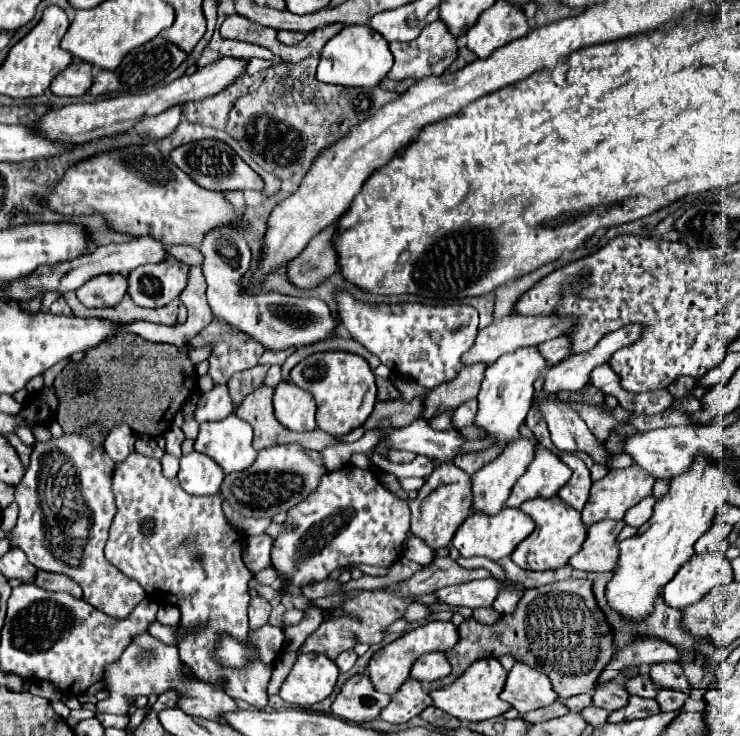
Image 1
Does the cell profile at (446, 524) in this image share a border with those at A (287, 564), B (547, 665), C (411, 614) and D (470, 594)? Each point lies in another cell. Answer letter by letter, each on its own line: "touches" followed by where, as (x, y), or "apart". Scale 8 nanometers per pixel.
A: touches (410, 515)
B: apart
C: apart
D: apart

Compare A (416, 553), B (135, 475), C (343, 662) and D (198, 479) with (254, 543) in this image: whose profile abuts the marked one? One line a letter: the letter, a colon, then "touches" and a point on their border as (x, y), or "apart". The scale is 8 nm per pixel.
A: apart
B: touches (243, 560)
C: apart
D: apart

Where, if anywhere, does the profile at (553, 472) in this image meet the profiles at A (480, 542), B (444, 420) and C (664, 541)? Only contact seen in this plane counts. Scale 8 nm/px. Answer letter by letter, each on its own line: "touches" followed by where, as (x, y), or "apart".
A: touches (512, 507)
B: apart
C: apart

